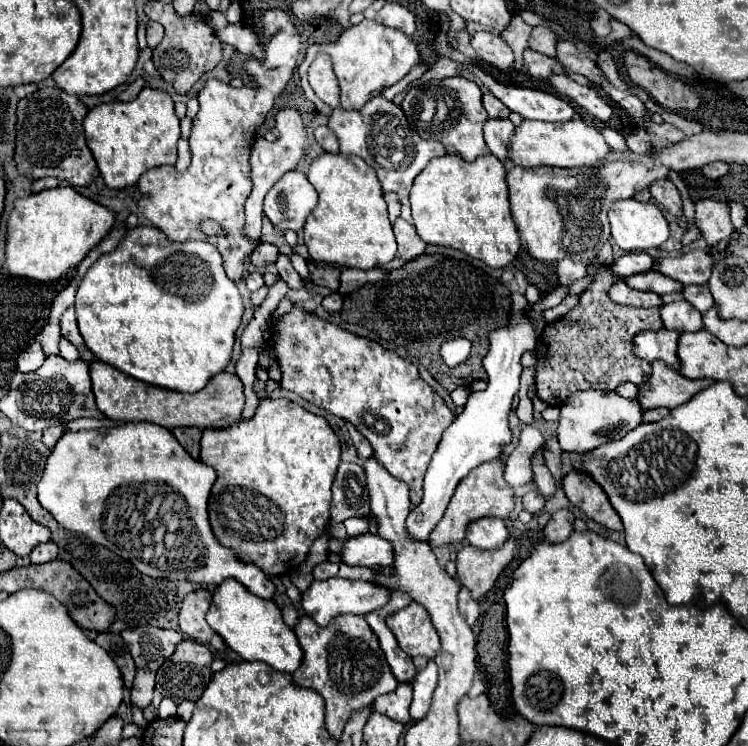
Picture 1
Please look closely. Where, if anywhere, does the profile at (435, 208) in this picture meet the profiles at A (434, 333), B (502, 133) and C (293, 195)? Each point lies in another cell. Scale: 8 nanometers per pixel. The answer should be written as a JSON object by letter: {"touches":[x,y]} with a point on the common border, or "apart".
{"A":{"touches":[473,256]},"B":{"touches":[496,157]},"C":"apart"}

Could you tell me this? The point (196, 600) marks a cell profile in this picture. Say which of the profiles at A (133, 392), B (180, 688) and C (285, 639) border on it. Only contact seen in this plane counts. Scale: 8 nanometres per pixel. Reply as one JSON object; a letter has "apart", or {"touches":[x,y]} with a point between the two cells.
{"A":"apart","B":{"touches":[201,642]},"C":{"touches":[210,625]}}

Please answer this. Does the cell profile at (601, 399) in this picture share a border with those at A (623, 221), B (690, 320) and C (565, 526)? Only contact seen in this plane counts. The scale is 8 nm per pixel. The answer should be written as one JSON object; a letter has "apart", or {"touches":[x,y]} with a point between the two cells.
{"A":"apart","B":"apart","C":"apart"}

